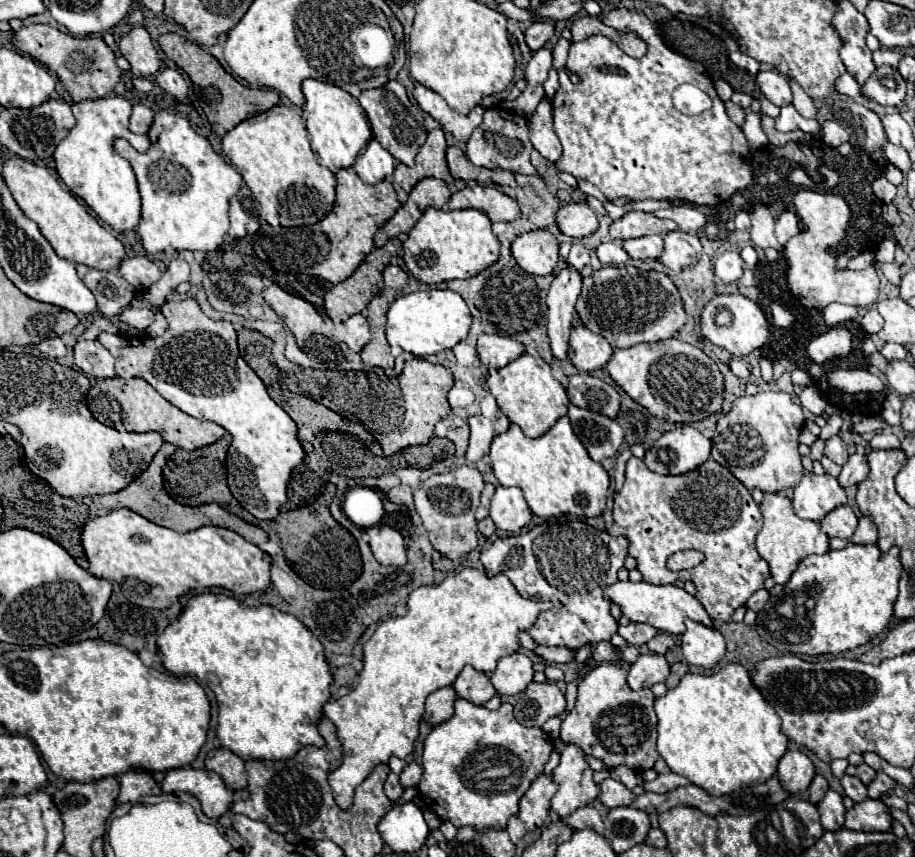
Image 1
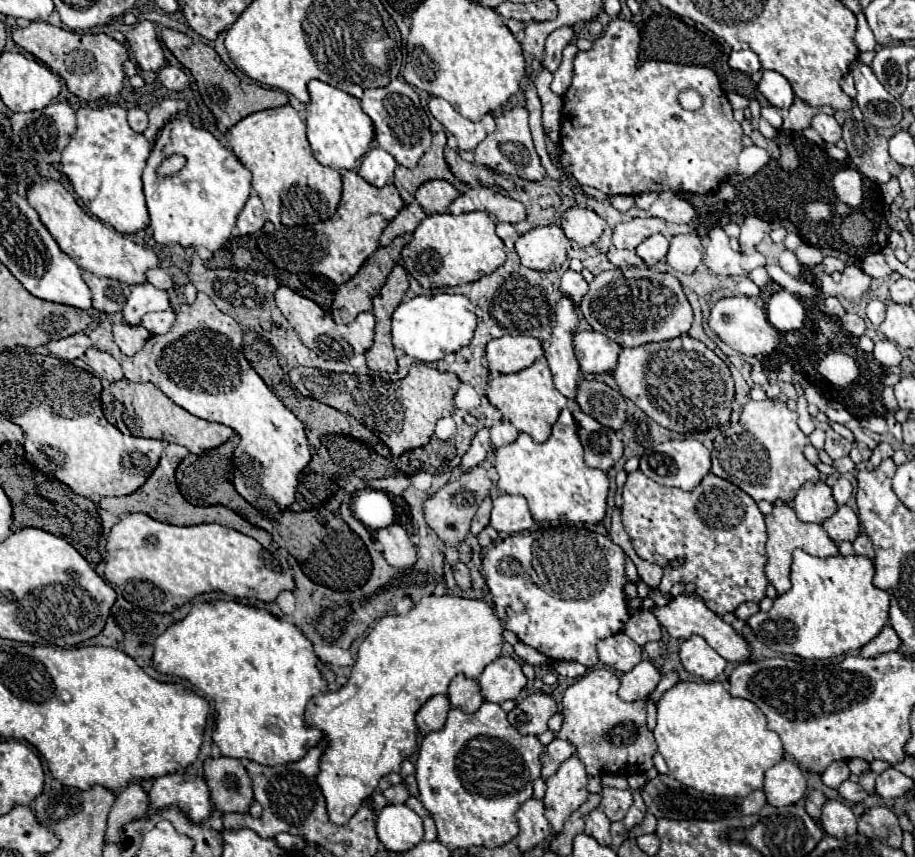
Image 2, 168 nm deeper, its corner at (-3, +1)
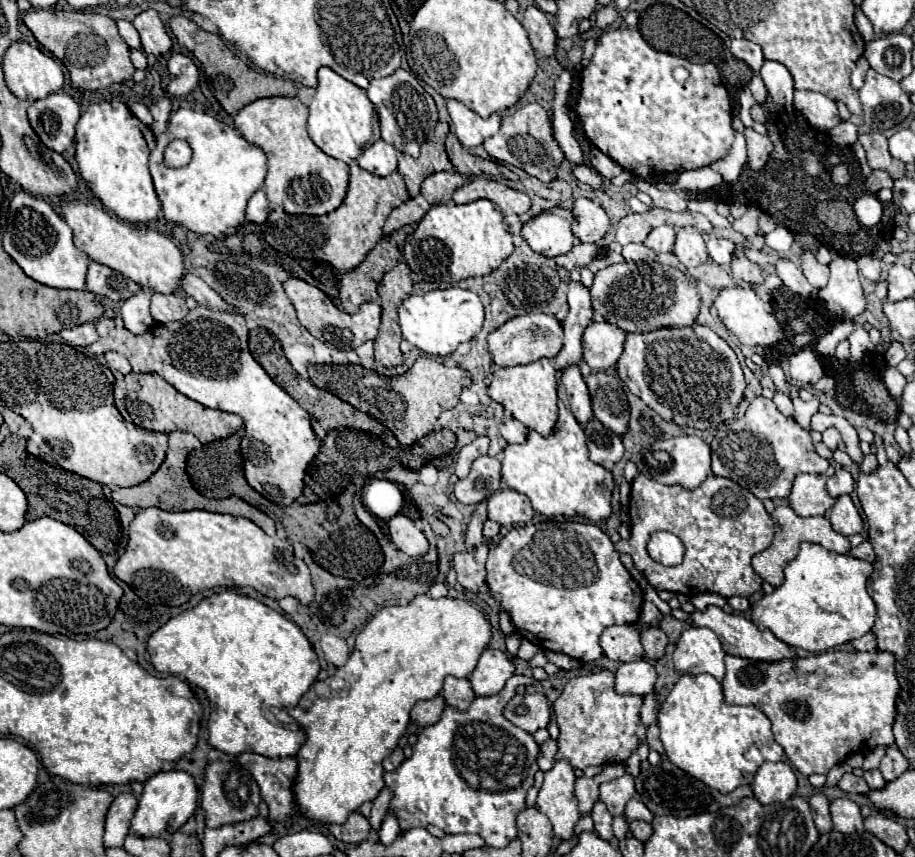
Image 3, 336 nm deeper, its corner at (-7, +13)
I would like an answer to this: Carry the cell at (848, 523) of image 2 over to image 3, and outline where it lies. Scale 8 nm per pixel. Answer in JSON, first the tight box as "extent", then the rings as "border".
{"extent":[830,495,862,535],"border":[[[840,495],[836,499],[836,503],[832,505],[830,513],[830,523],[832,523],[832,529],[840,535],[856,535],[856,533],[862,533],[862,517],[858,513],[858,509],[854,507],[850,495]]]}

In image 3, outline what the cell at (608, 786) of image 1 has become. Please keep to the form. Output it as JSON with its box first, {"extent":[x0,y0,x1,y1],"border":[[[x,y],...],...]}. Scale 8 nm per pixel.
{"extent":[600,773,634,817],"border":[[[628,773],[624,777],[618,777],[616,781],[600,785],[600,801],[606,805],[612,817],[624,813],[624,807],[632,795],[634,795],[634,777]]]}

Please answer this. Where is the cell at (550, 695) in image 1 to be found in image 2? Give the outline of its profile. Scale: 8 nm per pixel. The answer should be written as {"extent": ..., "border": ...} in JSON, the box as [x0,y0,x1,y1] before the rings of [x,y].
{"extent":[508,693,558,735],"border":[[[546,693],[528,695],[510,713],[508,721],[524,735],[542,735],[548,729],[548,719],[558,711],[554,697]]]}

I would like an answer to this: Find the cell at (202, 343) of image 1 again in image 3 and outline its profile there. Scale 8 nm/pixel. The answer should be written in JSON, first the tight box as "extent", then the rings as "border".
{"extent":[88,307,320,505],"border":[[[196,307],[184,321],[152,327],[144,337],[132,337],[126,329],[116,329],[112,319],[100,319],[96,331],[100,339],[88,347],[90,353],[122,353],[130,361],[132,371],[156,373],[182,395],[206,407],[238,413],[246,427],[242,439],[246,481],[262,497],[278,505],[292,505],[302,495],[306,467],[318,455],[320,441],[312,431],[308,411],[280,389],[250,355],[248,327],[242,315]]]}

